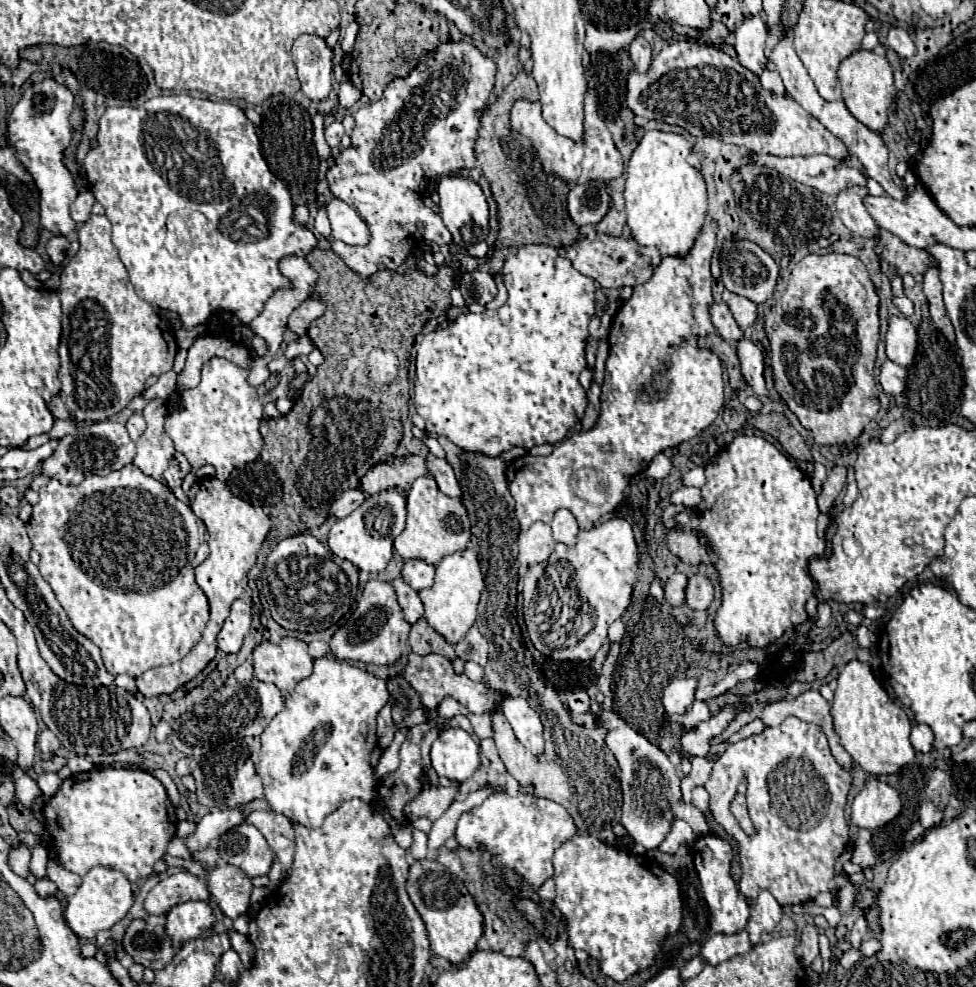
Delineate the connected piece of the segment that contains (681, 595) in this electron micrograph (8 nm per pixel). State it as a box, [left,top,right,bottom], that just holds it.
[663,572,687,606]

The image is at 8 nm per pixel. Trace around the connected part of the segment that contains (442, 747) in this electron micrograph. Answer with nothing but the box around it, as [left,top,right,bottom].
[431,728,479,782]

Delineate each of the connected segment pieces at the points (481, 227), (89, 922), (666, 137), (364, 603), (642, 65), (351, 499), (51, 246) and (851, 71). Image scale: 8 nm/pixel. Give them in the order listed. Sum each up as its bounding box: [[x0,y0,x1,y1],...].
[[437,174,489,248],[65,866,133,938],[627,130,707,256],[331,580,411,664],[629,36,651,70],[329,490,365,518],[45,236,69,266],[837,50,897,132]]

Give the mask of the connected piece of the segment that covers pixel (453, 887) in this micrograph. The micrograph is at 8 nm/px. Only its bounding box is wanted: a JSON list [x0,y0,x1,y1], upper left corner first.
[407,858,483,964]

